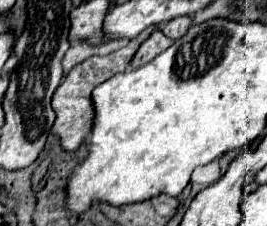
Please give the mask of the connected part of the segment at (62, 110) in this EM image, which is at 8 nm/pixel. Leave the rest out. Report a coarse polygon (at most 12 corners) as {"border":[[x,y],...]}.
{"border":[[152,26],[128,46],[74,66],[56,88],[52,132],[76,150],[94,126],[92,90],[124,72]]}

